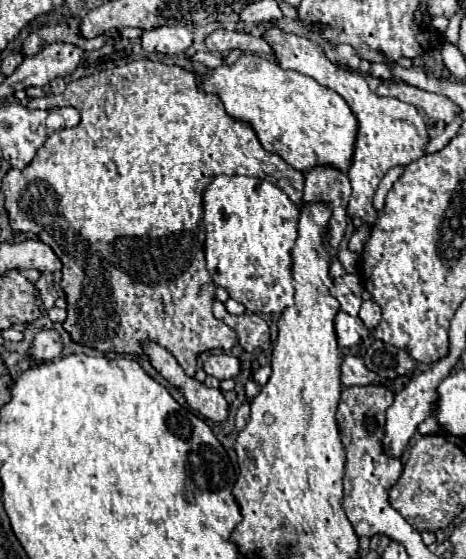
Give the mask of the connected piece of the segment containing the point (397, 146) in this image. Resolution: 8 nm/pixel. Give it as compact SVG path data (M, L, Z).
M277 27L267 29L267 33L263 35L269 45L273 47L273 53L277 57L277 63L283 69L295 69L303 75L313 77L315 81L319 81L321 85L337 91L353 109L353 113L357 115L359 121L359 133L357 133L357 143L355 143L355 153L353 153L353 163L349 169L349 181L353 187L349 205L347 205L347 215L349 217L359 217L363 219L367 225L373 225L377 221L377 211L373 207L373 195L379 187L381 177L397 165L409 165L411 161L417 161L419 157L425 155L425 145L429 143L429 133L427 133L427 125L423 121L423 117L419 115L419 111L409 105L403 103L395 97L379 97L375 95L365 77L351 73L351 71L343 71L341 67L337 67L335 63L331 63L321 47L305 37L297 37L297 35L289 35L283 33Z

